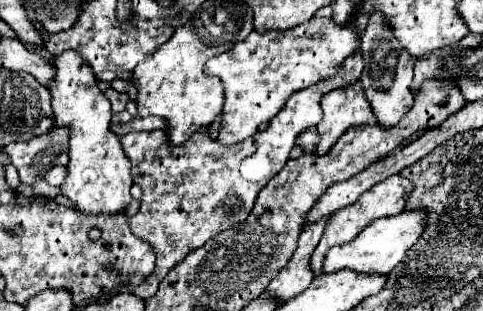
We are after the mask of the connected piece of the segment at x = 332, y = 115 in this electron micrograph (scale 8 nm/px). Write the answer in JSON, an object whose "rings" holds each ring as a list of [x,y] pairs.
{"rings":[[[361,82],[325,94],[321,98],[321,108],[323,120],[317,124],[317,132],[321,136],[317,154],[327,154],[347,128],[359,124],[377,124],[373,108],[369,108],[365,92],[361,92]]]}

